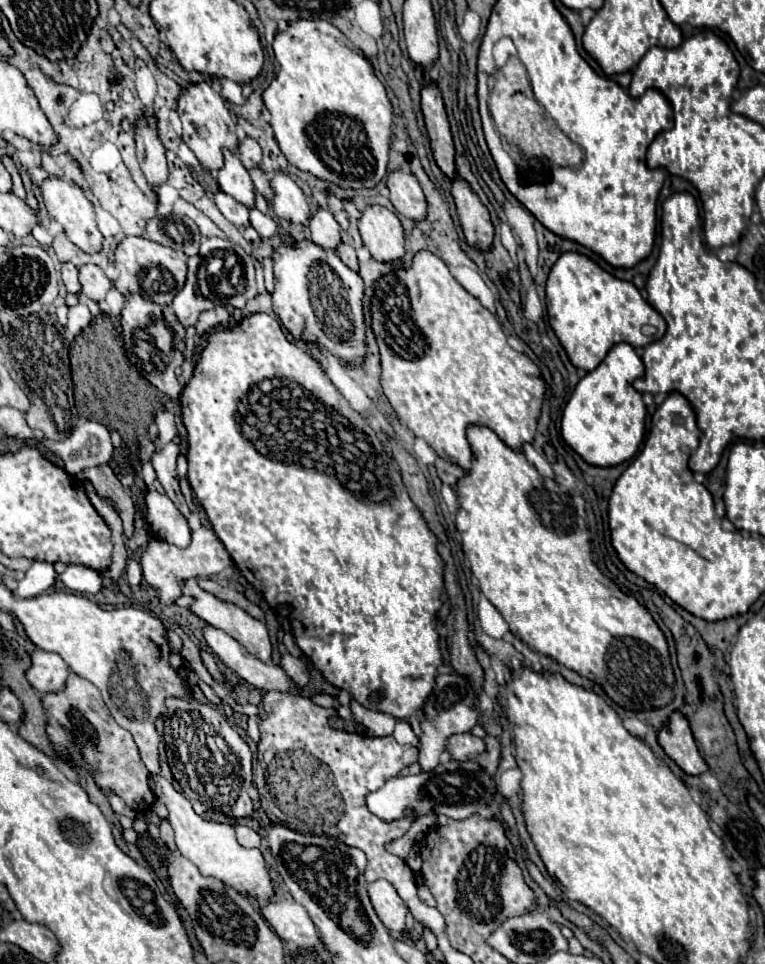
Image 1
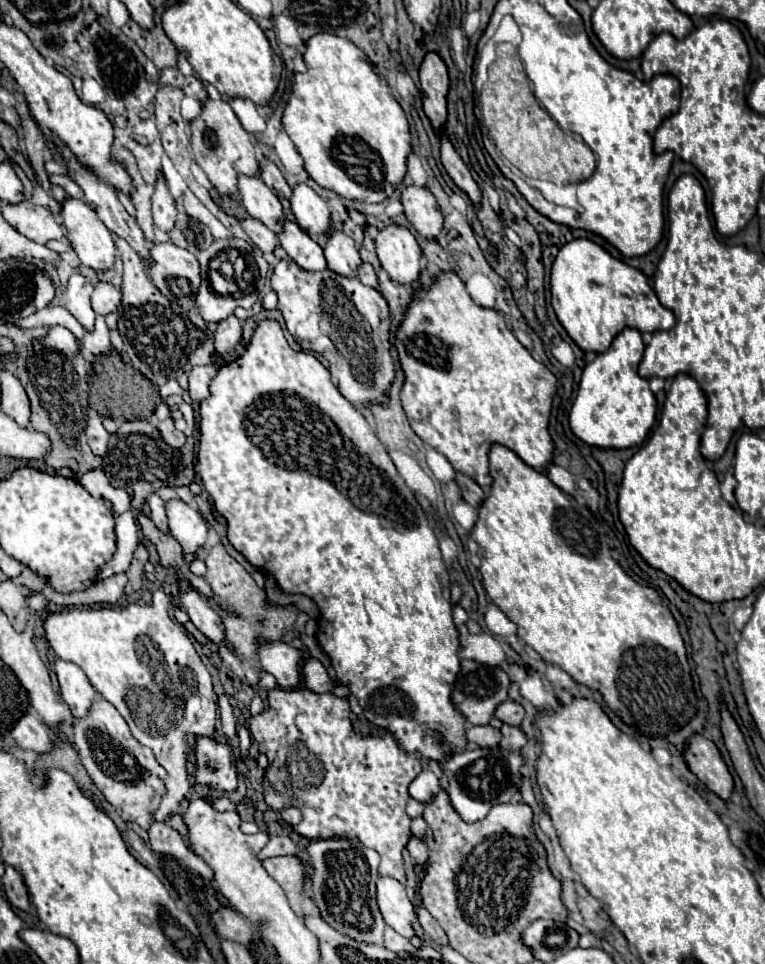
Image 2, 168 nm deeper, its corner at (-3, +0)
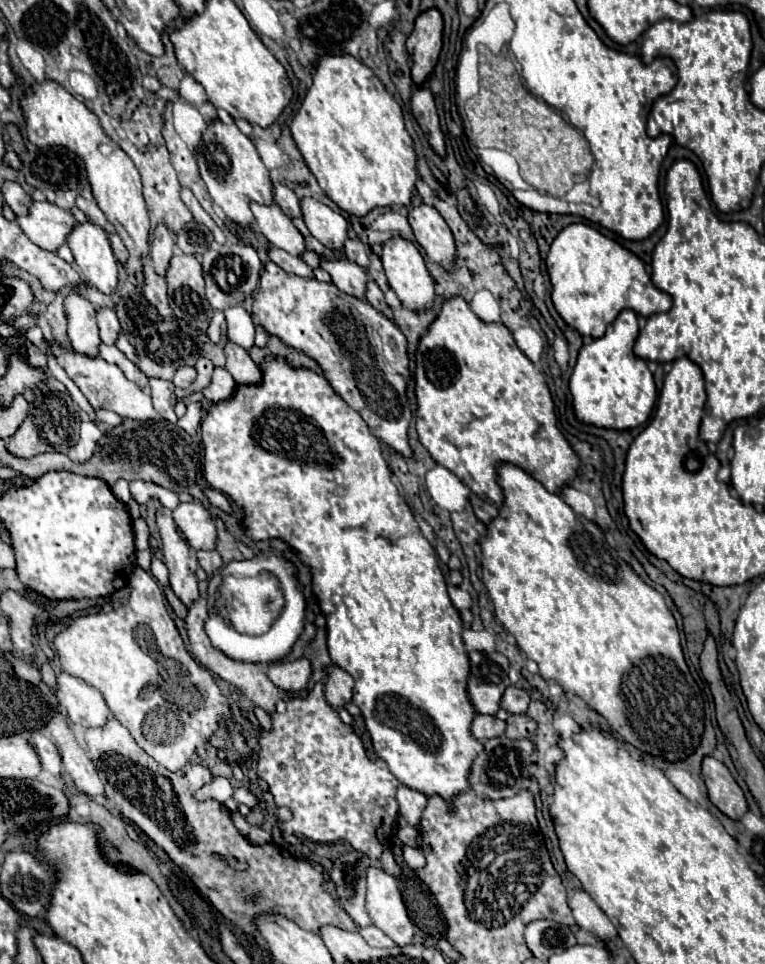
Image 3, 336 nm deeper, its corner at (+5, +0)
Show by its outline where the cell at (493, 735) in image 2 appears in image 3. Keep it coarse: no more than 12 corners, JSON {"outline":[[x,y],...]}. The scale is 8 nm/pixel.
{"outline":[[477,714],[471,732],[477,740],[501,736],[505,722]]}

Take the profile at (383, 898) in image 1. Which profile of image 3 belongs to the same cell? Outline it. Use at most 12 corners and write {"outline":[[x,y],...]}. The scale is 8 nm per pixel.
{"outline":[[367,870],[367,910],[397,946],[413,940],[413,922],[397,880]]}

